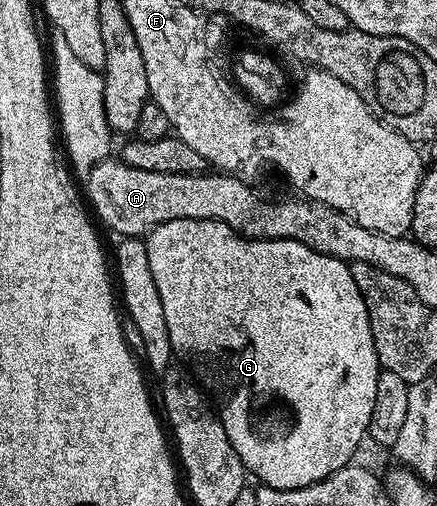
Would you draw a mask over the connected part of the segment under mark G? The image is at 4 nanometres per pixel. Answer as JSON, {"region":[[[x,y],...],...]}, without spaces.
{"region":[[[172,219],[168,223],[160,223],[150,230],[145,238],[147,247],[148,265],[151,267],[152,279],[160,293],[161,306],[164,307],[165,322],[168,327],[168,339],[171,341],[171,347],[175,354],[178,353],[191,365],[193,376],[200,382],[201,388],[216,402],[216,412],[220,416],[223,423],[224,431],[227,432],[228,441],[234,448],[236,455],[243,461],[245,472],[252,478],[259,477],[257,480],[268,487],[276,487],[277,489],[299,489],[300,487],[308,487],[320,483],[328,475],[332,475],[336,471],[340,471],[345,465],[351,464],[355,460],[354,452],[358,449],[362,437],[367,436],[370,420],[372,419],[372,407],[376,407],[376,379],[380,372],[376,347],[373,345],[372,327],[369,325],[368,307],[365,305],[364,295],[360,293],[359,287],[353,279],[350,265],[345,261],[336,259],[332,255],[324,255],[320,251],[316,251],[312,247],[308,247],[304,243],[296,243],[295,241],[256,241],[249,237],[244,237],[237,233],[230,225],[225,225],[222,221],[201,221],[200,219]]]}

